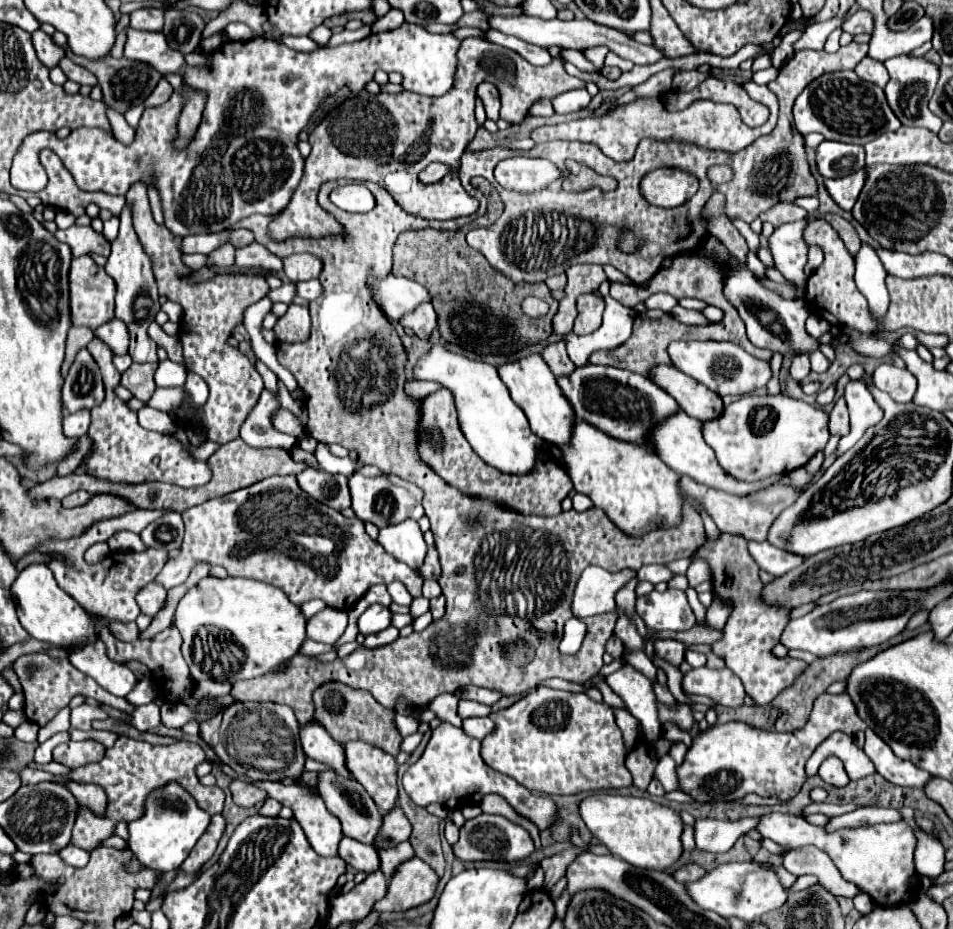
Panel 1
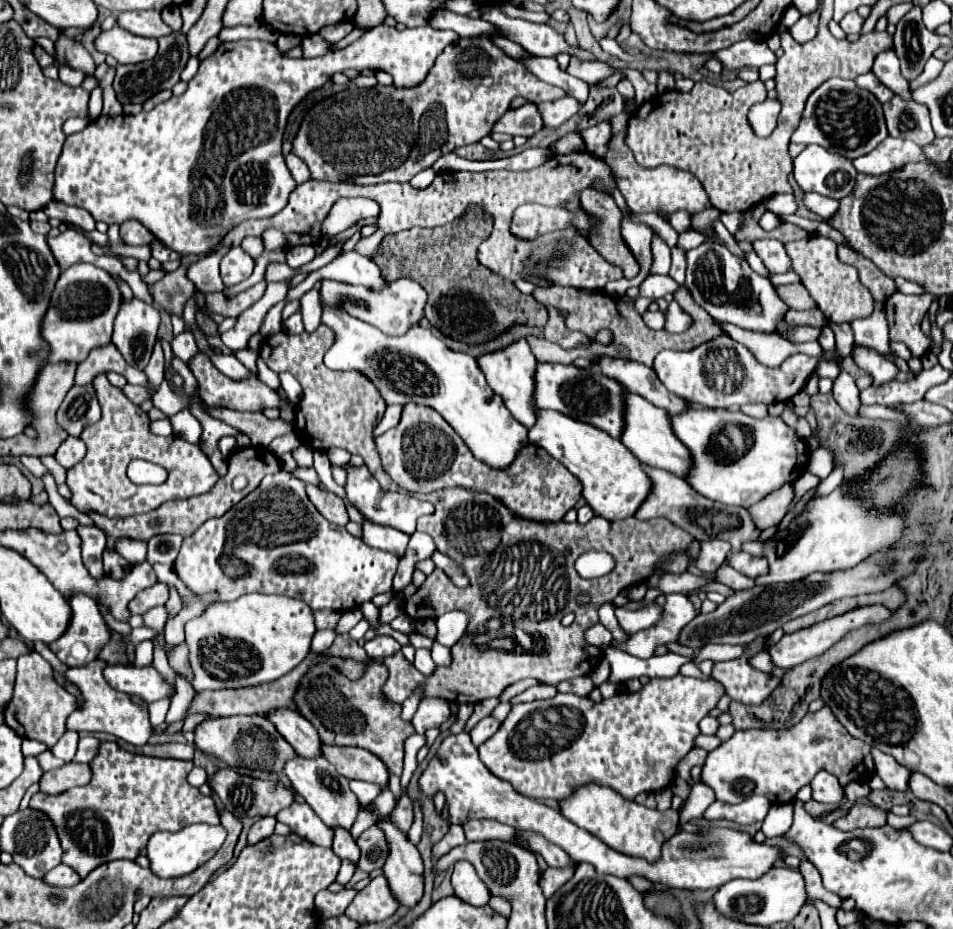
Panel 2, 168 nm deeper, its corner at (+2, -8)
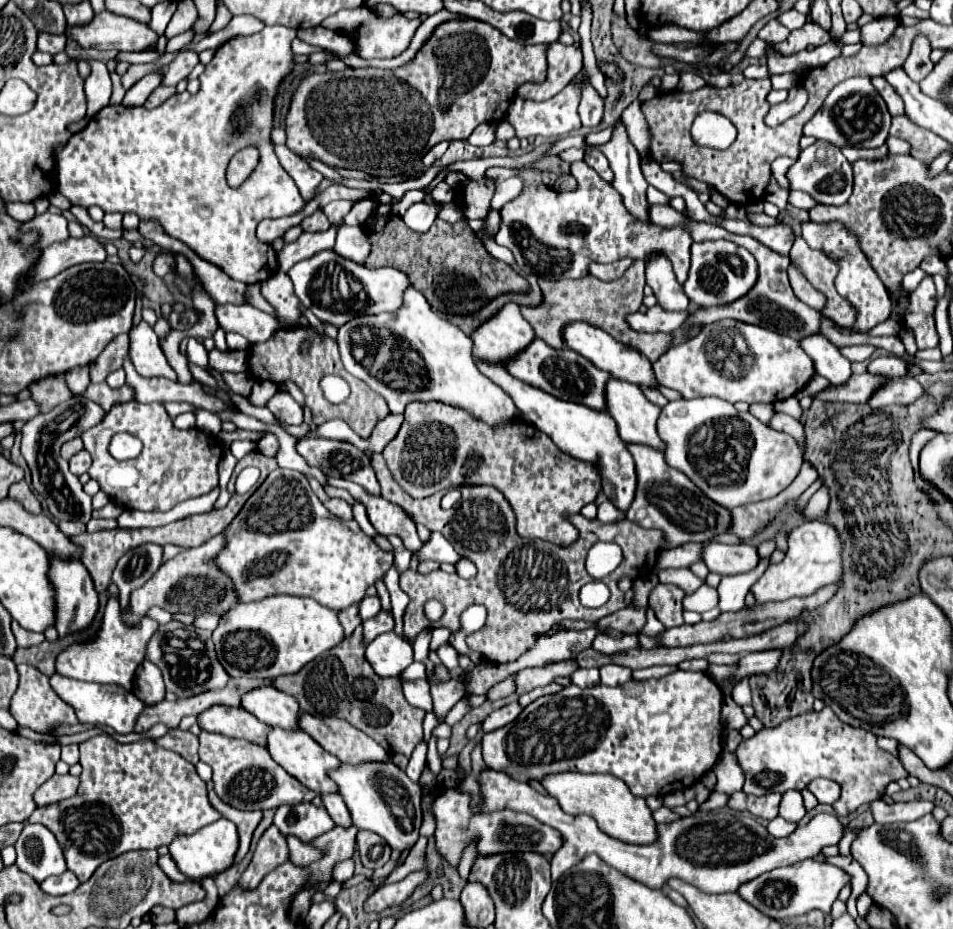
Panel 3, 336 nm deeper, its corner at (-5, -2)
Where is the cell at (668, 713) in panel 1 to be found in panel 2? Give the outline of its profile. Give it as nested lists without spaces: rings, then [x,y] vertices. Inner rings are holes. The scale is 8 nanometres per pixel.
[[[675,675],[671,679],[651,679],[643,691],[639,693],[619,693],[611,699],[605,699],[601,703],[593,703],[589,697],[577,697],[573,693],[557,693],[553,699],[543,699],[543,701],[531,701],[531,703],[517,703],[511,707],[509,715],[505,717],[505,721],[501,723],[501,727],[497,729],[497,733],[487,739],[483,745],[479,745],[479,757],[481,761],[485,763],[485,767],[509,781],[513,785],[515,791],[519,791],[521,795],[525,797],[533,797],[533,799],[557,799],[557,801],[563,801],[563,799],[569,799],[579,787],[583,785],[589,785],[589,783],[595,783],[595,785],[601,785],[601,787],[611,787],[615,789],[621,797],[633,801],[639,793],[643,791],[659,791],[663,787],[667,787],[671,781],[673,781],[673,775],[675,775],[675,765],[679,759],[683,759],[687,755],[687,751],[693,747],[693,739],[699,735],[699,727],[697,723],[717,705],[717,701],[725,695],[725,687],[721,687],[719,681],[715,679],[697,679],[697,677],[685,677],[685,675]]]

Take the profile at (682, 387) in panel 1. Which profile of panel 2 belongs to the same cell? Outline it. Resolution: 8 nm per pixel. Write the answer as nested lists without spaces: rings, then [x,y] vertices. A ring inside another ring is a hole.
[[[601,359],[599,363],[603,375],[617,379],[627,391],[641,395],[649,403],[665,409],[669,415],[681,415],[681,411],[689,409],[685,399],[679,399],[679,395],[667,391],[651,367],[629,359]]]

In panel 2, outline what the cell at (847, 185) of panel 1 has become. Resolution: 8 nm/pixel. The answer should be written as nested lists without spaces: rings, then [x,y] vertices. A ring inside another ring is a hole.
[[[805,193],[805,205],[817,213],[823,219],[833,219],[833,215],[837,213],[839,201],[837,199],[829,199],[825,195],[817,195],[817,193]]]

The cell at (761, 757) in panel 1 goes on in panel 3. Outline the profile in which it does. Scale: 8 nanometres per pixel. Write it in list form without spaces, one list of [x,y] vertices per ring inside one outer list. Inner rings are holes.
[[[824,707],[820,713],[796,715],[778,727],[758,731],[736,749],[736,757],[746,773],[744,793],[764,795],[786,793],[788,789],[802,791],[814,777],[826,777],[841,787],[841,795],[832,805],[835,813],[850,815],[860,805],[880,799],[890,781],[908,777],[900,759],[882,751],[876,740],[866,729],[840,723],[830,707]]]

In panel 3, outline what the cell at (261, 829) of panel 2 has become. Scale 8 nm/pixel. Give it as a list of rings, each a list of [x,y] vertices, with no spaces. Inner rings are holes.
[[[276,825],[268,827],[262,839],[258,841],[252,863],[248,865],[248,869],[242,873],[242,877],[238,879],[234,887],[254,889],[254,885],[260,883],[264,875],[268,875],[268,871],[276,869],[276,865],[282,865],[288,859],[290,859],[290,851],[288,851],[284,835],[276,829]]]

